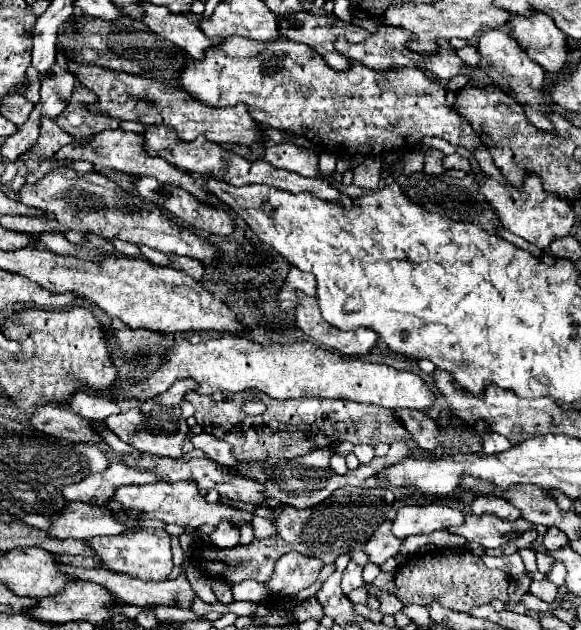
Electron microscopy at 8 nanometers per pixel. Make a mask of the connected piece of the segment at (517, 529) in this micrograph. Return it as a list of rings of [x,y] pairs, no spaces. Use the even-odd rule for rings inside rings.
[[[467,515],[467,525],[477,527],[479,531],[479,545],[483,545],[485,549],[495,549],[499,545],[505,545],[509,541],[509,535],[523,535],[529,529],[535,529],[533,523],[525,521],[525,519],[517,519],[517,521],[503,521],[499,517],[491,517],[491,515]]]

